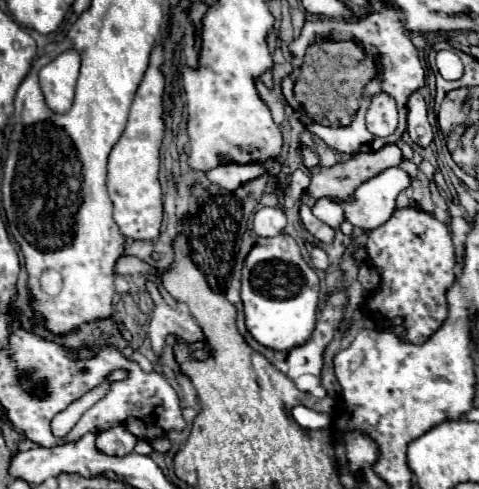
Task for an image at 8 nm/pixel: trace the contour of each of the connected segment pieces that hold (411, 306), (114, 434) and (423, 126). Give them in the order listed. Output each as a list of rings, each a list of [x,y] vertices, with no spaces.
[[[411,202],[409,208],[397,208],[393,216],[379,228],[375,228],[367,242],[367,252],[371,258],[371,264],[381,272],[381,284],[379,288],[367,298],[363,304],[363,310],[371,316],[379,316],[383,320],[403,318],[403,342],[409,344],[423,344],[447,318],[447,300],[445,292],[455,282],[453,266],[455,266],[455,250],[449,236],[449,226],[441,220],[437,220],[433,214],[417,208],[415,202]]]
[[[109,428],[107,432],[101,432],[97,436],[97,450],[109,456],[125,456],[129,452],[133,452],[135,444],[137,444],[137,436],[133,436],[131,432],[127,432],[127,428]]]
[[[413,92],[407,100],[407,132],[417,146],[429,146],[433,142],[433,130],[427,120],[425,100],[419,92]]]

